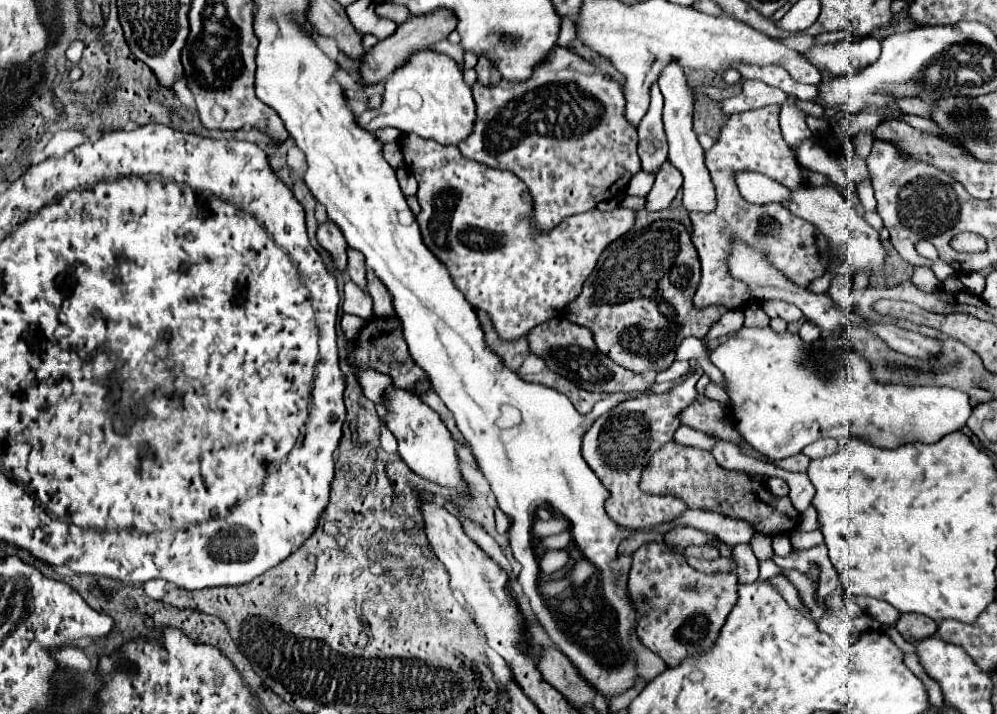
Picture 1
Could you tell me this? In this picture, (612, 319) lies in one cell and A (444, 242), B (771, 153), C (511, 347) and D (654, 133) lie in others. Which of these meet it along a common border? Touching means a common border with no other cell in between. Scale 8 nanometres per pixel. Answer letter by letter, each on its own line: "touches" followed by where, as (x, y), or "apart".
A: touches (593, 269)
B: touches (699, 279)
C: apart
D: apart

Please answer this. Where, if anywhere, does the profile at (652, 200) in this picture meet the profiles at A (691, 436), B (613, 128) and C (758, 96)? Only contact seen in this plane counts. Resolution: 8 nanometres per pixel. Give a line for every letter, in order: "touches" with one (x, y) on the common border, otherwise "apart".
A: apart
B: apart
C: apart

